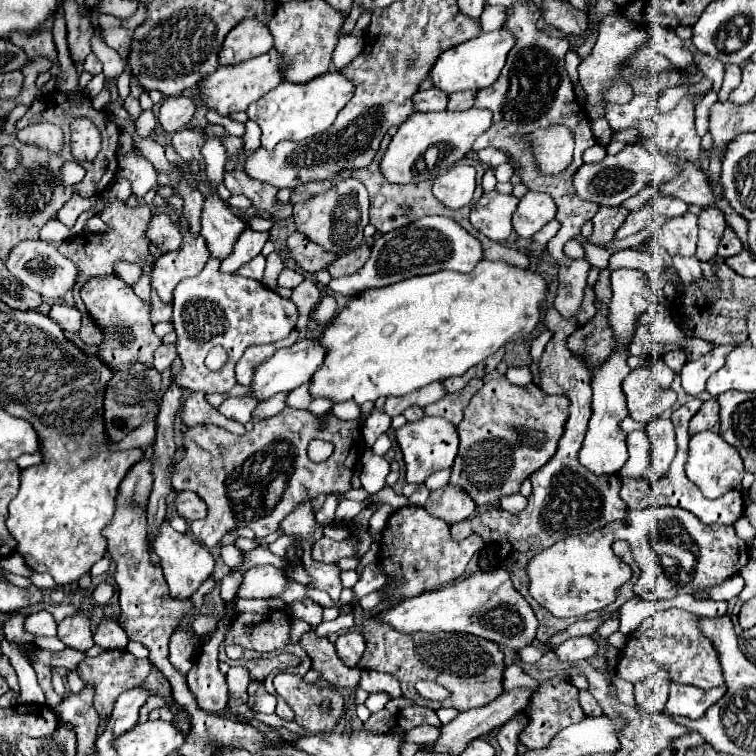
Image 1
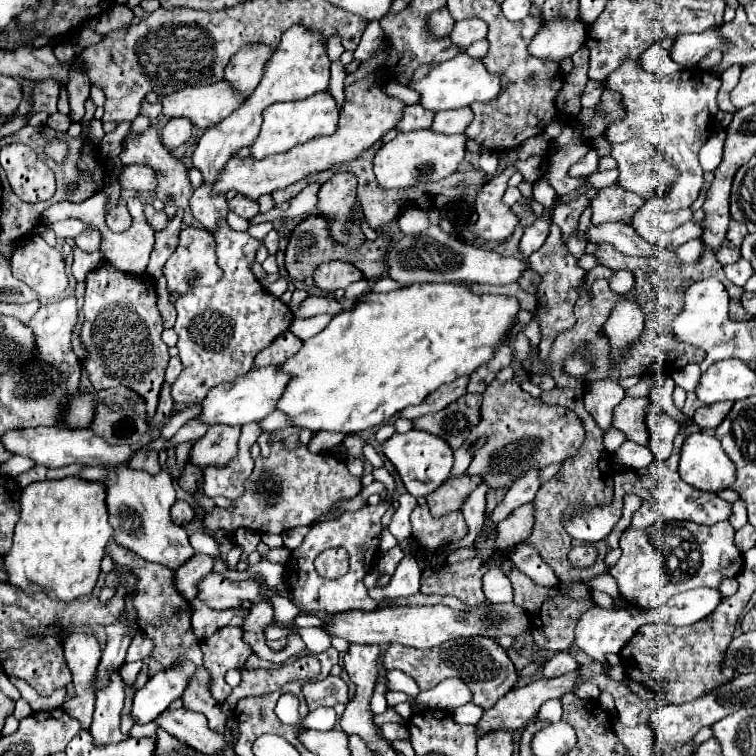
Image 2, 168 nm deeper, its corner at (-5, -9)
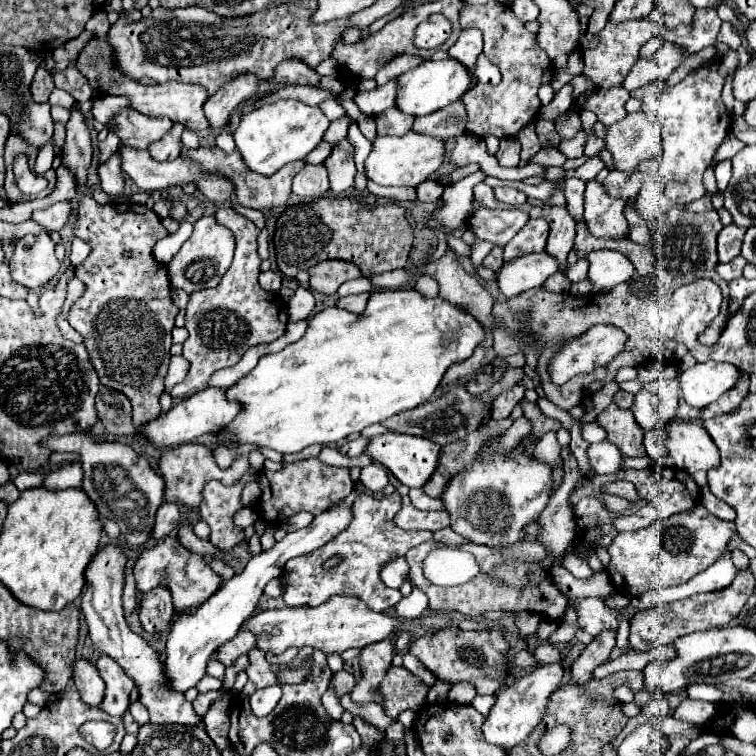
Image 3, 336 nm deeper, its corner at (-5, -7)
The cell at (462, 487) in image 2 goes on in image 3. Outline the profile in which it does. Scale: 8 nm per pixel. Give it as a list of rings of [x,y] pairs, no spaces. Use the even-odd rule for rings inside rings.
[[[491,419],[487,427],[483,427],[481,431],[473,431],[473,435],[467,435],[465,439],[459,439],[455,443],[447,443],[445,447],[441,447],[439,453],[439,463],[437,463],[437,471],[431,475],[431,479],[423,485],[423,491],[429,497],[439,497],[441,491],[445,489],[445,483],[461,469],[469,467],[469,463],[473,463],[477,451],[483,445],[483,439],[493,435],[493,433],[501,433],[511,425],[511,419],[503,419],[503,421],[495,421]]]

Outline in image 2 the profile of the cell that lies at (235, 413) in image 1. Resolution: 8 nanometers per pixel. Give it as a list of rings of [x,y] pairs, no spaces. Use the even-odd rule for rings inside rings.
[[[209,425],[209,431],[193,445],[191,461],[201,469],[207,465],[225,465],[237,453],[241,427],[237,425]]]

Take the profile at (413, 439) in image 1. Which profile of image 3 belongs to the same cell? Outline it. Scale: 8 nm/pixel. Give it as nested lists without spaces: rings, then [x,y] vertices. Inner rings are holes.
[[[391,431],[373,437],[365,449],[371,461],[385,465],[407,487],[423,487],[427,483],[429,475],[433,475],[437,467],[437,451],[441,451],[441,447],[429,443],[427,439],[413,439],[411,435],[393,435]]]

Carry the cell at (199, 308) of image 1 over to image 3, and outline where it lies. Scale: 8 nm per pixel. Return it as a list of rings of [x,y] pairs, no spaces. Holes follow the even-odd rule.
[[[225,205],[215,213],[215,219],[229,227],[237,239],[235,259],[229,271],[223,275],[223,281],[215,289],[195,291],[187,305],[185,327],[189,331],[189,339],[183,343],[183,357],[189,361],[187,377],[173,387],[173,397],[187,397],[195,391],[207,387],[209,377],[223,367],[235,365],[249,347],[271,343],[281,337],[287,329],[287,311],[285,303],[279,295],[261,289],[257,275],[259,275],[259,255],[257,255],[257,235],[259,229],[239,215],[233,207]]]

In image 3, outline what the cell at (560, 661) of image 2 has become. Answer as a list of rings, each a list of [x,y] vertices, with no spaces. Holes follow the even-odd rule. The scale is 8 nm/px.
[[[557,663],[543,665],[543,667],[537,667],[537,671],[531,671],[529,675],[517,679],[511,687],[505,687],[503,691],[499,691],[497,701],[491,707],[487,721],[483,723],[483,735],[487,743],[501,745],[507,751],[517,743],[521,743],[543,721],[551,693],[563,683],[563,673],[565,669]]]

